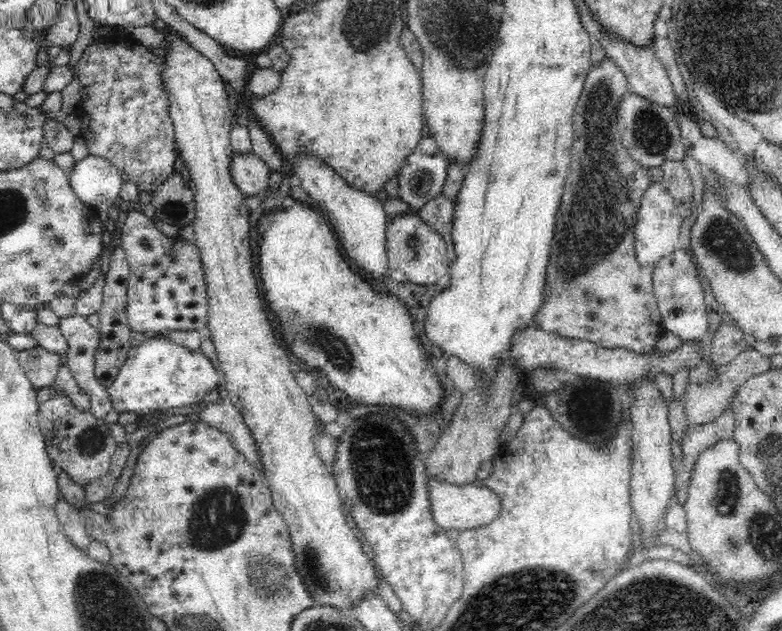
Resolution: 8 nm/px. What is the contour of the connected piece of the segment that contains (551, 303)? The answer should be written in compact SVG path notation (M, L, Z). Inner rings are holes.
M604 57L597 65L592 64L574 111L572 160L554 228L553 248L546 266L544 300L542 308L534 316L534 324L546 332L587 340L604 348L647 353L655 350L656 342L665 330L653 293L655 265L642 266L638 263L634 247L635 218L642 196L652 181L650 172L627 153L621 141L617 114L620 100L626 93L626 74L610 57Z

